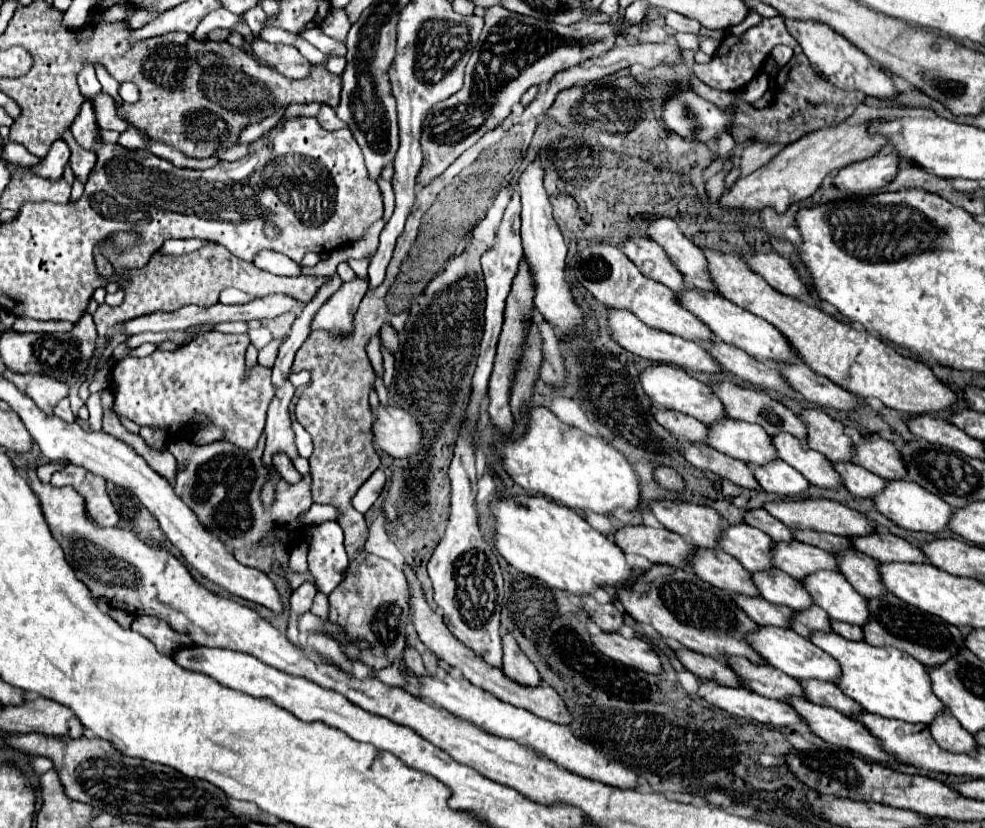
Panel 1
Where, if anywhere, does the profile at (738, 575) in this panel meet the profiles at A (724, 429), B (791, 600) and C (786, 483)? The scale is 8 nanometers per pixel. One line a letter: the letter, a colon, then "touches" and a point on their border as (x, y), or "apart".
A: apart
B: touches (755, 585)
C: apart

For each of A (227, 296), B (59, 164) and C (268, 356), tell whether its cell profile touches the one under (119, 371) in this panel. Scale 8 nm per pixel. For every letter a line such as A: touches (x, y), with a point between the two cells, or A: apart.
A: apart
B: apart
C: touches (263, 365)

